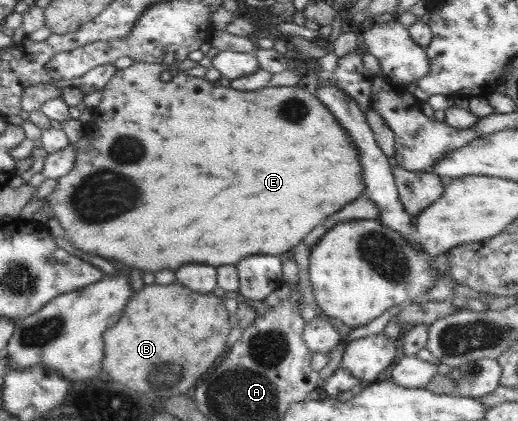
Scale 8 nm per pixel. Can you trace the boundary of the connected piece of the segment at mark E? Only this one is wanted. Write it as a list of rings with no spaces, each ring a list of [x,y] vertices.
[[[135,62],[127,68],[117,69],[115,75],[102,88],[102,101],[91,109],[93,120],[85,125],[85,136],[73,143],[73,148],[75,148],[73,169],[59,178],[55,189],[46,198],[53,218],[63,228],[63,236],[77,250],[82,250],[87,254],[99,254],[105,260],[121,262],[125,266],[147,270],[147,272],[177,270],[181,266],[179,262],[203,262],[209,266],[235,265],[249,254],[263,253],[279,257],[303,241],[303,238],[319,222],[323,222],[328,216],[339,212],[345,204],[363,195],[365,182],[361,178],[362,166],[359,163],[359,150],[353,148],[351,136],[347,136],[339,120],[319,102],[310,88],[267,86],[259,88],[258,91],[241,92],[211,82],[205,77],[191,76],[185,71],[179,71],[171,80],[163,82],[160,79],[161,73],[168,69],[167,64],[155,64],[155,62]]]

